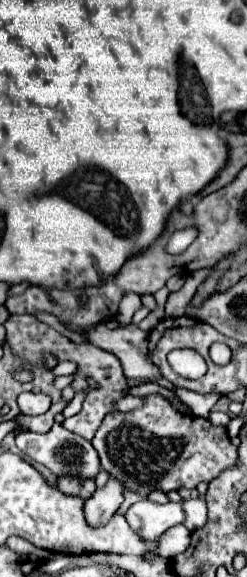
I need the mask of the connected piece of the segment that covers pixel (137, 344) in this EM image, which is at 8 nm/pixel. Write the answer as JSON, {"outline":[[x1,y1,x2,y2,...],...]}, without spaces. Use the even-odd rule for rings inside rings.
{"outline":[[100,324,98,328,86,328,84,332,94,346,108,350,122,360,126,378,142,380,142,382,164,380,158,368,150,364,148,346,146,346,148,332,140,330,136,324,130,324,126,328,114,328,114,330]]}

